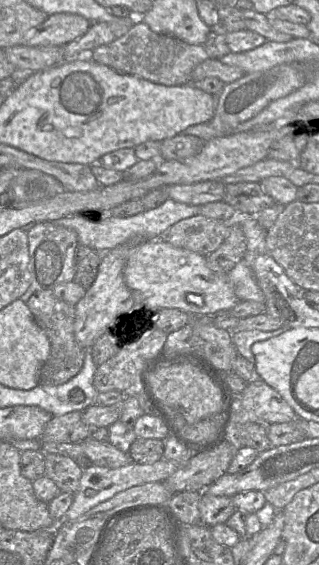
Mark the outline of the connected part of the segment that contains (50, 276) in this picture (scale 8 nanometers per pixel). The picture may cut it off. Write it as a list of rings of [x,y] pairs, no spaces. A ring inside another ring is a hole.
[[[45,221],[33,224],[27,231],[29,245],[29,271],[31,284],[27,291],[19,298],[26,303],[38,291],[53,290],[61,283],[74,280],[75,253],[78,247],[77,233],[66,227]]]

